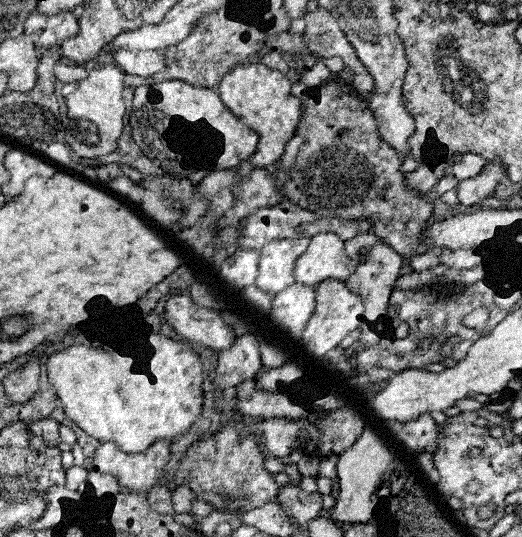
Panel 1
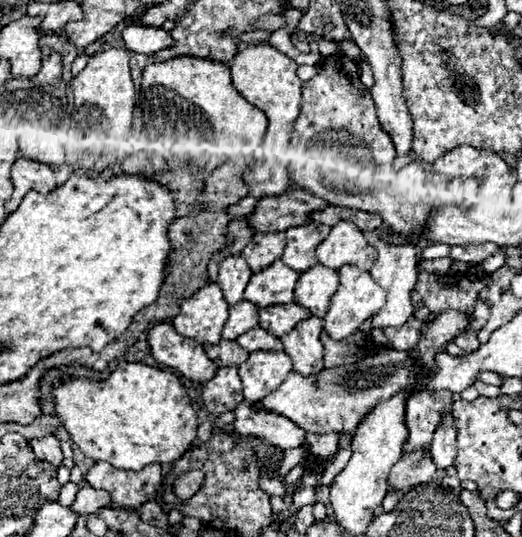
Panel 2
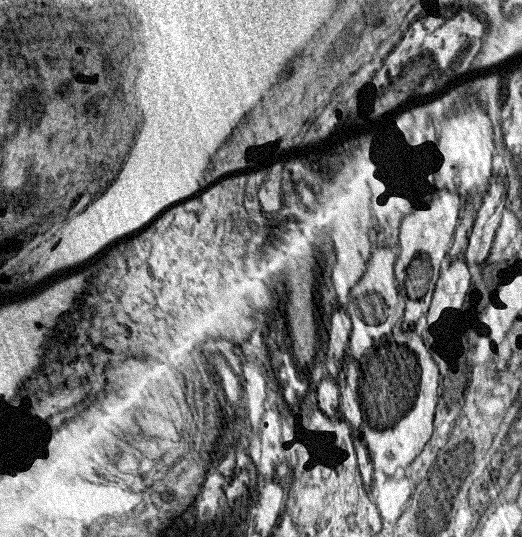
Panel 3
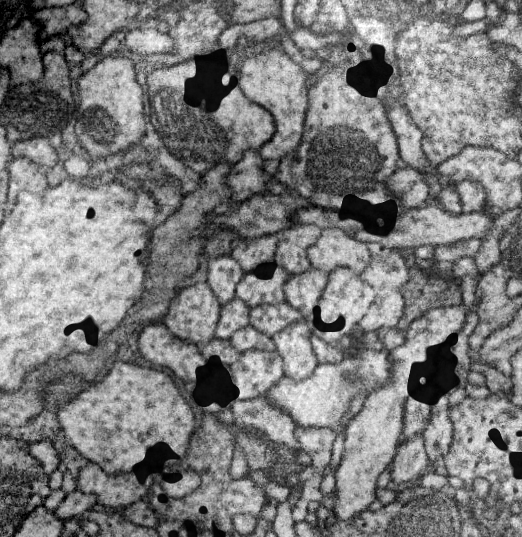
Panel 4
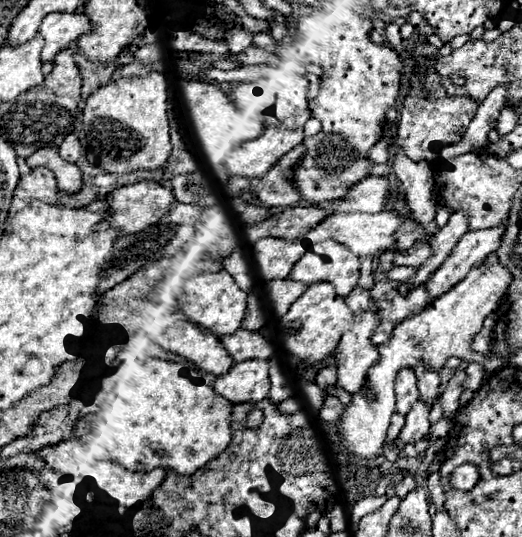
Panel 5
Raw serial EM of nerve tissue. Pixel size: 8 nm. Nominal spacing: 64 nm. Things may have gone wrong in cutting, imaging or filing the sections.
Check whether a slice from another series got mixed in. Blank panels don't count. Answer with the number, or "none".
3

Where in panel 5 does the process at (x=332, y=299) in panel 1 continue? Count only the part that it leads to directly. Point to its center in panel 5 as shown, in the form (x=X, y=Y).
(x=316, y=321)

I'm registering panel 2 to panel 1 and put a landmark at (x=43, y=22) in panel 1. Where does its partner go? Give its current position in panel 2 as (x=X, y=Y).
(x=50, y=4)

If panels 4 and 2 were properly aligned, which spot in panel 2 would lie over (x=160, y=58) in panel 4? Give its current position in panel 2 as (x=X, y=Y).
(x=153, y=57)

